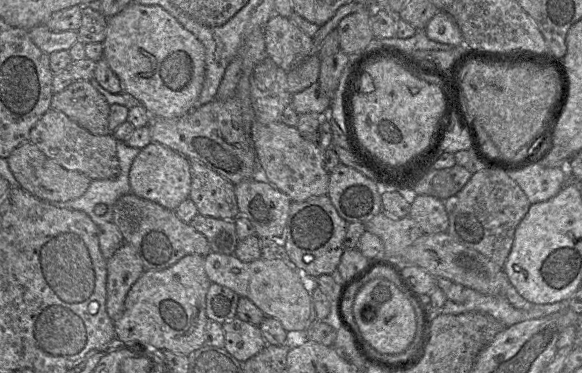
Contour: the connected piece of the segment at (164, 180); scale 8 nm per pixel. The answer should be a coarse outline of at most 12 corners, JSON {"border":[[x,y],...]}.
{"border":[[151,142],[129,172],[131,193],[175,211],[190,161]]}

